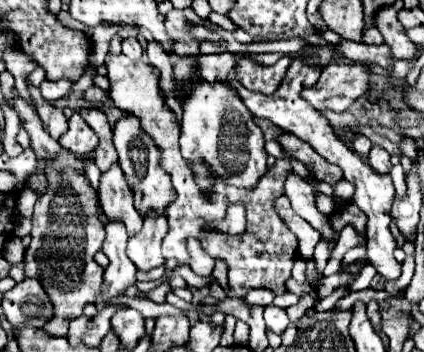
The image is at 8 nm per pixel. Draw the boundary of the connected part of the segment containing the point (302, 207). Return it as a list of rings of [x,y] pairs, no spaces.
[[[291,172],[287,176],[287,182],[285,182],[285,196],[291,200],[291,206],[293,210],[305,218],[315,230],[319,230],[327,240],[333,240],[337,238],[337,232],[331,230],[329,226],[329,216],[321,214],[317,208],[315,208],[315,190],[301,178],[297,176],[295,172]]]

